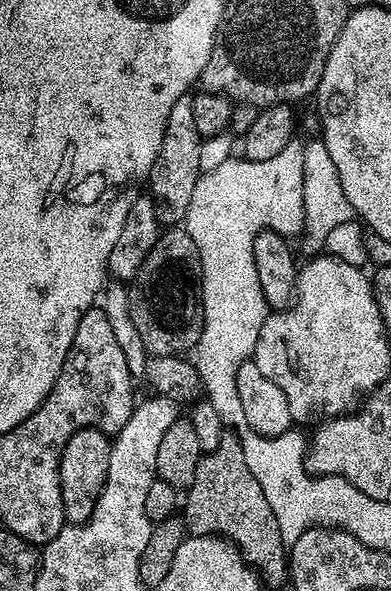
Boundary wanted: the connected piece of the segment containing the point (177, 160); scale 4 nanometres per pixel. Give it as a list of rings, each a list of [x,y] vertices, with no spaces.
[[[190,98],[176,100],[176,105],[168,116],[168,124],[164,124],[164,140],[160,140],[160,152],[156,152],[156,164],[152,164],[148,179],[148,197],[154,202],[156,216],[163,227],[174,228],[185,220],[192,190],[203,172],[200,166],[203,141],[200,132],[196,132],[196,123],[192,121]]]

